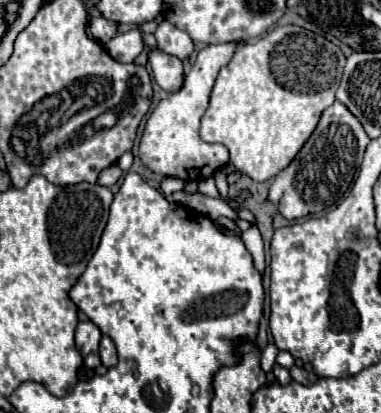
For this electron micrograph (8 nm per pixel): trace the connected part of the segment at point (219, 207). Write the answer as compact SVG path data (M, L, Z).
M176 191L176 193L170 193L166 195L168 201L172 203L184 203L204 215L208 215L212 221L220 219L220 217L228 217L228 219L236 219L236 213L232 207L228 207L228 203L220 201L220 199L212 199L212 197L206 197L202 193L184 193L184 191Z

